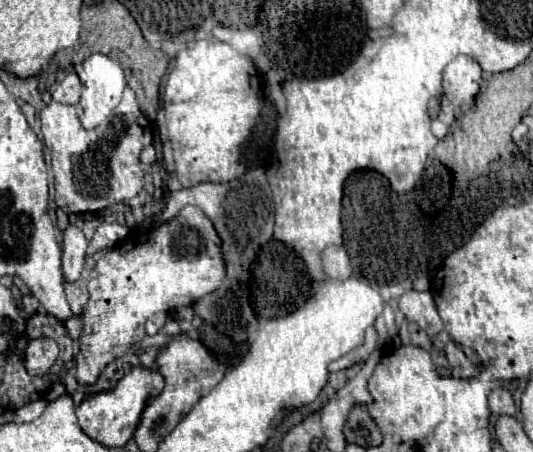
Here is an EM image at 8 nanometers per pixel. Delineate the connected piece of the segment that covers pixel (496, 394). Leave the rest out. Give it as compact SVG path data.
M493 389L489 393L489 409L495 415L515 415L513 397L507 389Z

